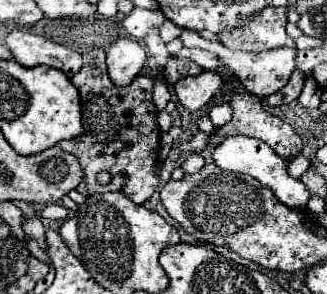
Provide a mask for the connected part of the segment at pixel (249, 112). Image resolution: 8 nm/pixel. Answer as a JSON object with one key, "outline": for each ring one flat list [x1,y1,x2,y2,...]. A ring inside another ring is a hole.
{"outline":[[242,93,242,95,234,95,234,117,230,123,226,123,224,127,218,127,212,135,216,135,216,145,218,141,222,141,224,137,228,135,234,135,234,133,242,133,242,135,248,135,248,137,255,137,262,139,264,143,268,143,270,147,286,161,289,161,292,157,301,152,303,143,296,131,284,123,282,119,278,119,276,115,270,115,264,107,262,107,262,99,256,97,256,95,250,95,250,93]]}

